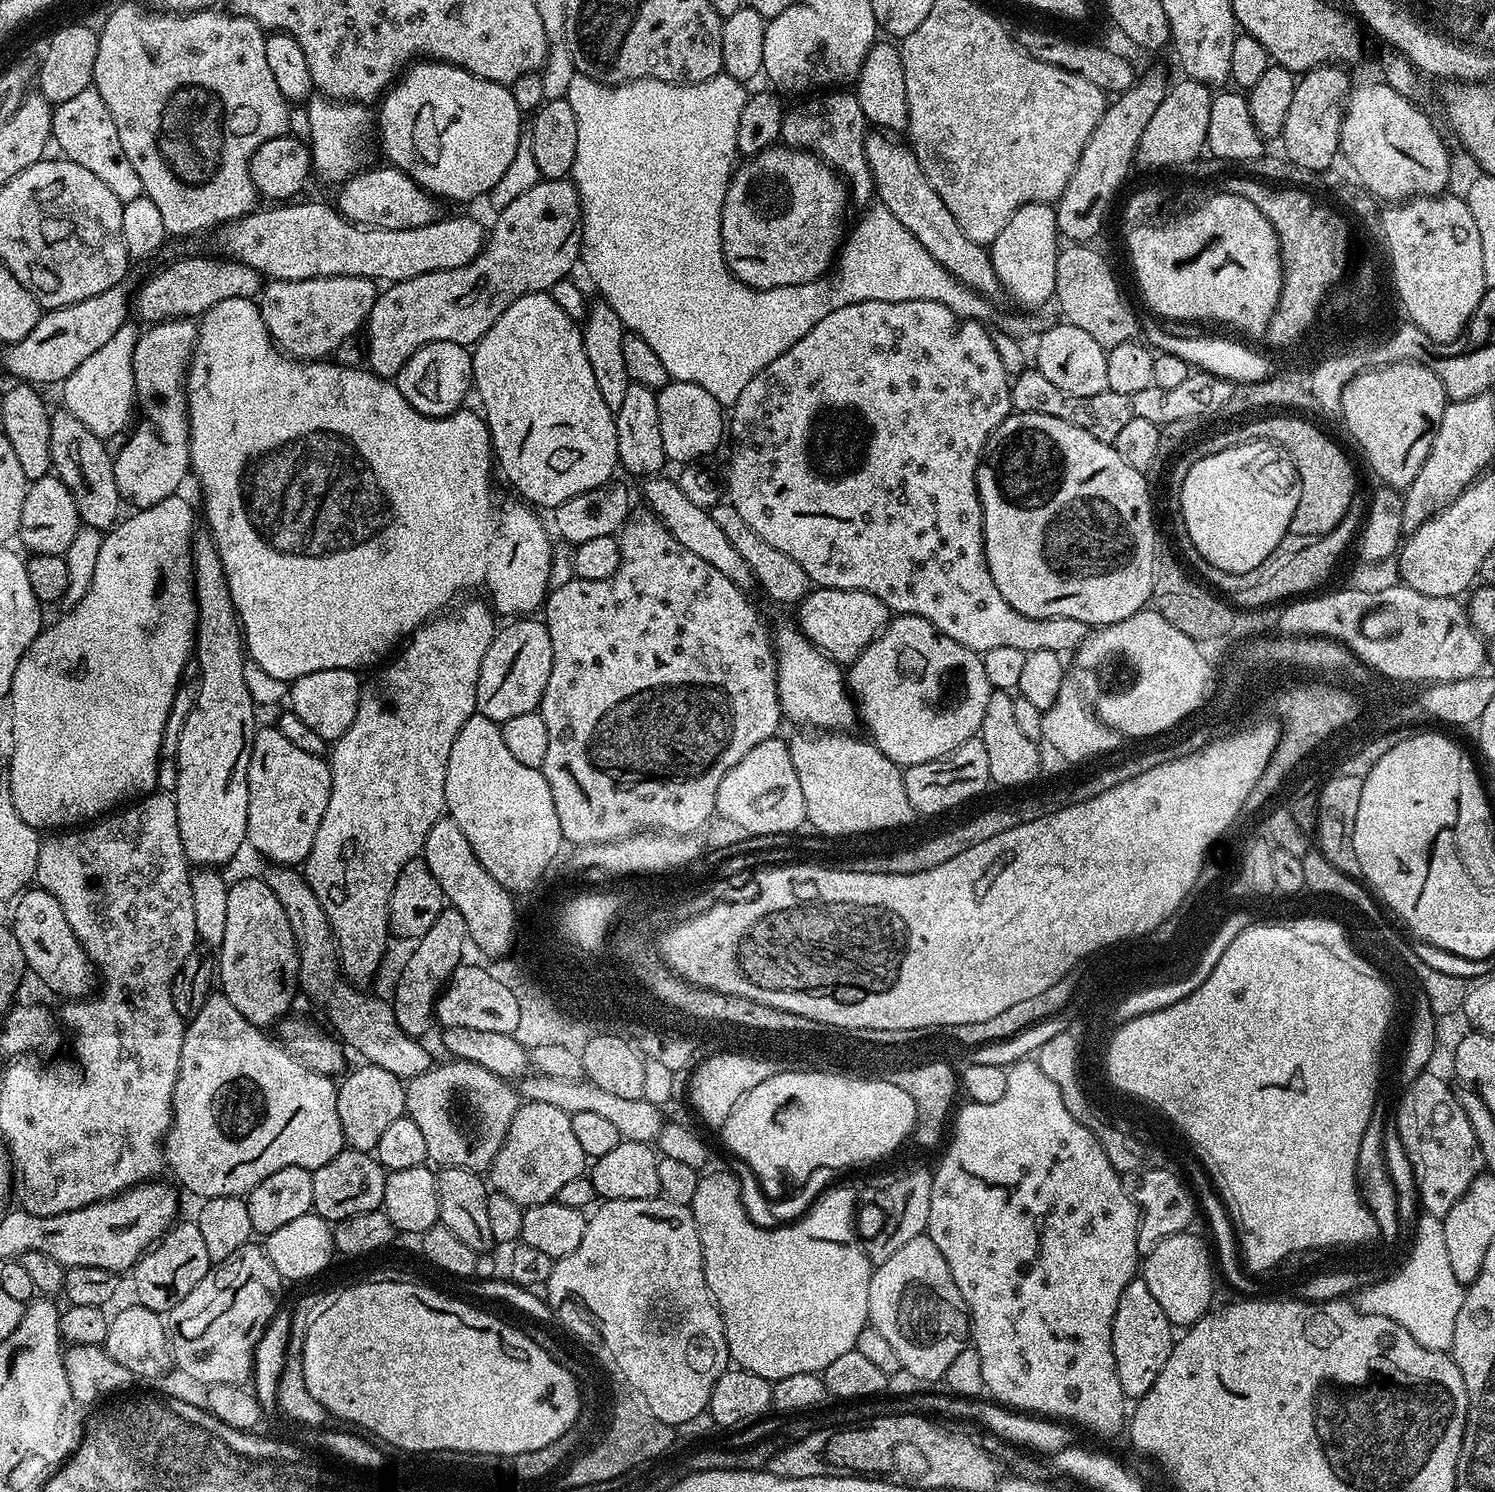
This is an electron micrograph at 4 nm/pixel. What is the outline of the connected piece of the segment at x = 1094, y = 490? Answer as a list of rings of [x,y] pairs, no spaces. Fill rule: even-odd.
[[[1013,411],[988,439],[988,445],[984,448],[984,454],[980,457],[980,465],[976,471],[976,489],[982,506],[984,553],[990,578],[994,578],[994,586],[998,586],[1002,598],[1006,598],[1006,602],[1010,602],[1010,606],[1018,610],[1018,614],[1026,614],[1035,620],[1078,618],[1078,622],[1089,626],[1103,626],[1122,622],[1122,618],[1130,618],[1130,614],[1141,611],[1151,601],[1152,560],[1158,549],[1156,543],[1158,533],[1150,526],[1150,520],[1154,517],[1152,502],[1147,490],[1145,473],[1134,470],[1134,466],[1127,464],[1115,446],[1098,442],[1094,434],[1086,434],[1086,430],[1070,422],[1062,422],[1062,418],[1050,418],[1050,414],[1037,412]]]

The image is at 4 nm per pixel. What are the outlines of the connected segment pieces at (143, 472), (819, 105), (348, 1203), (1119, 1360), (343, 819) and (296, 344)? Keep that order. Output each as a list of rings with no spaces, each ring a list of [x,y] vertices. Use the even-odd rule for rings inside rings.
[[[191,319],[165,320],[141,331],[133,356],[133,378],[136,383],[135,403],[144,407],[145,420],[132,432],[132,437],[115,453],[112,461],[114,482],[118,482],[120,499],[133,509],[149,508],[181,491],[180,483],[190,476],[188,445],[188,394],[186,377],[196,343],[197,325]]]
[[[828,90],[823,94],[804,98],[801,104],[789,107],[782,118],[780,140],[789,148],[812,152],[835,168],[850,185],[853,197],[871,201],[874,196],[870,166],[866,162],[864,137],[870,131],[870,125],[864,119],[862,106],[852,90]],[[848,91],[848,92],[844,92]],[[812,99],[813,100],[808,100]]]
[[[345,1147],[344,1151],[330,1158],[326,1166],[312,1172],[312,1181],[314,1182],[312,1212],[329,1222],[377,1211],[384,1202],[386,1173],[384,1167],[376,1161],[375,1155],[370,1152],[359,1152]]]
[[[1143,1278],[1129,1282],[1126,1290],[1118,1298],[1118,1306],[1112,1319],[1112,1349],[1118,1382],[1122,1382],[1122,1390],[1129,1401],[1135,1402],[1154,1386],[1154,1378],[1166,1366],[1166,1358],[1170,1358],[1174,1343],[1174,1326],[1162,1314],[1162,1306],[1158,1306],[1154,1294],[1150,1294],[1150,1286],[1146,1286]]]
[[[468,600],[465,604],[459,604],[433,616],[427,624],[420,625],[403,645],[404,653],[381,676],[374,677],[369,684],[367,681],[361,687],[358,714],[354,714],[354,722],[350,730],[346,730],[346,734],[337,738],[330,748],[332,793],[326,802],[326,814],[322,814],[318,834],[314,834],[314,846],[310,846],[310,854],[304,859],[302,875],[307,880],[310,890],[314,890],[322,910],[326,910],[326,918],[332,927],[332,938],[336,941],[340,967],[343,975],[352,982],[370,979],[379,970],[380,963],[384,960],[384,951],[388,948],[388,936],[390,937],[388,903],[394,894],[394,882],[398,882],[398,874],[402,874],[402,866],[406,866],[406,862],[417,859],[423,853],[426,834],[430,834],[430,826],[434,826],[434,822],[438,822],[440,817],[445,815],[446,766],[450,762],[450,746],[454,746],[454,738],[458,730],[462,730],[462,726],[471,716],[477,715],[478,670],[482,666],[482,658],[486,658],[486,650],[490,650],[490,642],[496,636],[498,623],[496,624],[497,617],[493,609],[485,601],[485,605],[480,600]]]
[[[319,276],[305,280],[268,280],[258,296],[258,307],[272,342],[284,353],[301,362],[328,358],[341,344],[351,341],[356,331],[365,327],[378,295],[378,284],[364,276]]]

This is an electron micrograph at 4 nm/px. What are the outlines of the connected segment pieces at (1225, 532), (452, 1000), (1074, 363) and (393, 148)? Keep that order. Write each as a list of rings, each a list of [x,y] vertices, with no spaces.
[[[1251,438],[1226,450],[1218,450],[1218,454],[1210,454],[1190,466],[1182,482],[1180,514],[1193,546],[1198,554],[1202,554],[1202,558],[1206,558],[1206,562],[1218,566],[1218,570],[1243,574],[1254,570],[1266,558],[1266,554],[1270,554],[1274,546],[1282,542],[1291,526],[1294,510],[1298,510],[1299,493],[1300,479],[1287,452],[1269,440]]]
[[[461,967],[457,975],[448,981],[442,998],[436,1001],[434,1016],[437,1021],[444,1023],[445,1029],[457,1028],[458,1026],[470,1026],[470,1030],[494,1030],[494,1034],[513,1035],[518,1029],[518,1002],[514,995],[497,980],[487,976],[484,969]]]
[[[1061,322],[1046,330],[1035,341],[1035,371],[1046,374],[1049,382],[1054,382],[1058,390],[1066,394],[1074,394],[1074,398],[1090,398],[1090,394],[1102,394],[1108,391],[1106,382],[1107,351],[1086,334],[1086,330],[1078,330],[1078,326]]]
[[[425,59],[423,62],[413,63],[393,83],[392,87],[384,93],[378,107],[380,107],[380,148],[384,151],[385,158],[388,159],[385,161],[391,167],[406,173],[419,188],[425,188],[426,191],[432,193],[433,196],[439,198],[441,201],[476,200],[479,196],[482,196],[482,198],[487,197],[498,180],[502,178],[502,174],[506,174],[506,170],[510,167],[510,162],[514,161],[515,151],[518,150],[522,137],[522,131],[520,131],[522,113],[514,102],[511,87],[503,84],[495,84],[489,80],[483,80],[466,70],[462,70],[458,66],[446,64],[439,60]]]

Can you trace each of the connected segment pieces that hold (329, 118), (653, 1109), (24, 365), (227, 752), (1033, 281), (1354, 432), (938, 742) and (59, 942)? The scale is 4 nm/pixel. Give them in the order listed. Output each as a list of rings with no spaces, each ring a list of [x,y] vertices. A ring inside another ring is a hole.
[[[319,94],[313,95],[307,101],[308,121],[310,122],[310,151],[312,153],[312,172],[320,175],[328,184],[339,186],[348,179],[349,176],[361,171],[364,160],[364,152],[360,147],[364,144],[364,135],[368,132],[368,122],[364,119],[366,112],[365,105],[355,102],[333,102],[327,96]]]
[[[528,1074],[519,1081],[518,1092],[525,1101],[546,1102],[546,1106],[558,1106],[558,1110],[567,1112],[581,1112],[591,1110],[593,1114],[605,1117],[614,1122],[620,1137],[643,1144],[652,1144],[660,1135],[660,1129],[665,1125],[660,1116],[659,1107],[651,1100],[638,1098],[621,1098],[602,1090],[602,1086],[589,1084],[587,1079],[567,1080],[566,1078],[550,1078],[539,1074]]]
[[[124,286],[102,290],[102,294],[94,294],[77,304],[45,311],[26,338],[3,349],[4,368],[10,375],[16,376],[12,378],[25,384],[60,386],[90,354],[101,349],[117,333],[129,316],[130,292]]]
[[[197,531],[192,538],[192,579],[196,590],[196,646],[194,664],[200,667],[200,685],[195,685],[196,699],[186,718],[182,732],[178,734],[178,750],[175,754],[178,770],[178,786],[175,790],[178,834],[182,838],[182,850],[189,865],[220,866],[236,856],[248,839],[248,767],[258,721],[257,705],[252,703],[246,686],[244,665],[246,645],[236,615],[236,607],[230,598],[230,586],[222,566],[212,533]]]
[[[1027,204],[1002,226],[1002,234],[990,245],[994,274],[1006,293],[1020,299],[1021,309],[1033,310],[1053,299],[1056,294],[1056,254],[1062,237],[1056,230],[1056,210],[1052,204]]]
[[[1402,360],[1367,369],[1352,377],[1340,391],[1339,415],[1344,416],[1349,434],[1360,443],[1373,474],[1380,479],[1379,483],[1403,490],[1410,486],[1410,482],[1414,482],[1418,470],[1422,470],[1422,462],[1426,462],[1426,454],[1430,454],[1430,446],[1434,446],[1434,434],[1442,422],[1445,403],[1444,387],[1438,374],[1434,374],[1427,364]]]
[[[897,615],[895,618],[889,619],[879,638],[870,642],[870,646],[866,646],[866,650],[862,650],[860,657],[850,665],[846,672],[847,687],[850,689],[850,695],[858,709],[859,719],[862,724],[864,720],[865,726],[868,727],[869,734],[867,733],[867,735],[870,737],[871,743],[875,744],[878,750],[882,750],[882,754],[886,754],[886,758],[890,758],[895,764],[907,766],[934,762],[934,758],[942,758],[946,754],[950,754],[950,750],[958,750],[958,746],[962,746],[962,742],[973,739],[980,731],[982,717],[986,714],[986,702],[990,702],[990,694],[994,690],[990,686],[990,682],[986,682],[986,670],[982,670],[980,658],[981,653],[971,652],[966,646],[954,642],[954,638],[946,638],[946,634],[942,634],[930,622],[926,622],[926,618]]]
[[[32,886],[15,901],[14,907],[10,927],[18,938],[18,946],[22,946],[27,971],[31,975],[33,972],[50,991],[68,996],[64,998],[91,997],[98,988],[96,965],[78,942],[74,930],[70,930],[58,898],[45,888]]]

